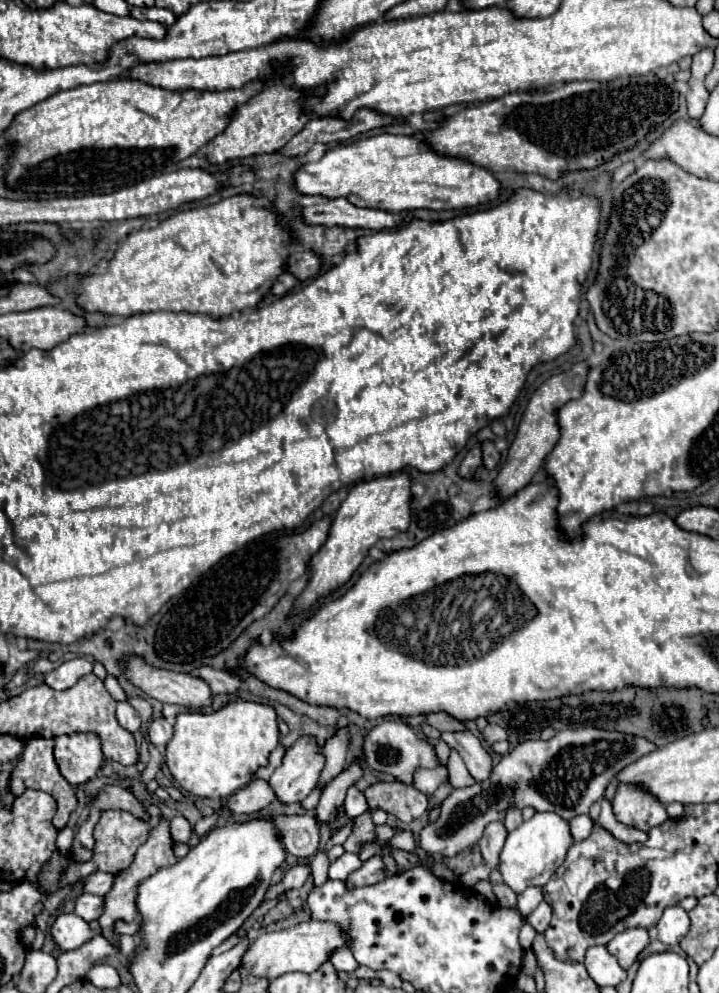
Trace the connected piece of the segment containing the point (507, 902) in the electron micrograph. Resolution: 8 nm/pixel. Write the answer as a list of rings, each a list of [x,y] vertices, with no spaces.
[[[499,883],[499,885],[493,885],[493,891],[499,899],[499,907],[503,909],[513,909],[517,905],[517,895],[505,885],[505,883]]]

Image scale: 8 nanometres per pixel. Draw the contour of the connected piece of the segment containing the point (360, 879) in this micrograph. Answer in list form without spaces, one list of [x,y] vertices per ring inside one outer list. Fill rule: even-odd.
[[[373,855],[363,863],[361,869],[357,869],[357,873],[351,873],[347,881],[349,881],[349,885],[371,885],[371,883],[377,883],[385,877],[387,877],[387,871],[385,871],[383,857]]]

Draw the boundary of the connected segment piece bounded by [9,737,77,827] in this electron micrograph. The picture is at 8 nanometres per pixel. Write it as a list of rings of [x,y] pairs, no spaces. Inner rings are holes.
[[[34,737],[33,739],[29,739],[29,741],[25,741],[23,753],[19,755],[19,761],[17,761],[17,765],[15,765],[13,773],[11,773],[9,791],[11,791],[15,797],[19,797],[25,789],[41,789],[41,791],[53,795],[53,797],[57,799],[57,805],[59,805],[55,825],[57,825],[57,827],[59,827],[59,825],[63,827],[63,825],[67,825],[71,811],[75,811],[75,807],[77,807],[77,795],[75,795],[73,787],[61,775],[54,758],[53,748],[53,738]]]

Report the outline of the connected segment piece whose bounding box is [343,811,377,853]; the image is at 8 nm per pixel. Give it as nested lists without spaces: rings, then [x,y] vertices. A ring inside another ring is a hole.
[[[365,811],[365,813],[359,815],[357,819],[353,819],[351,835],[349,835],[347,841],[343,843],[343,847],[345,847],[345,851],[359,853],[359,851],[361,851],[361,845],[363,845],[363,843],[371,843],[371,841],[377,841],[375,825],[373,825],[373,819],[371,819],[371,811]]]

